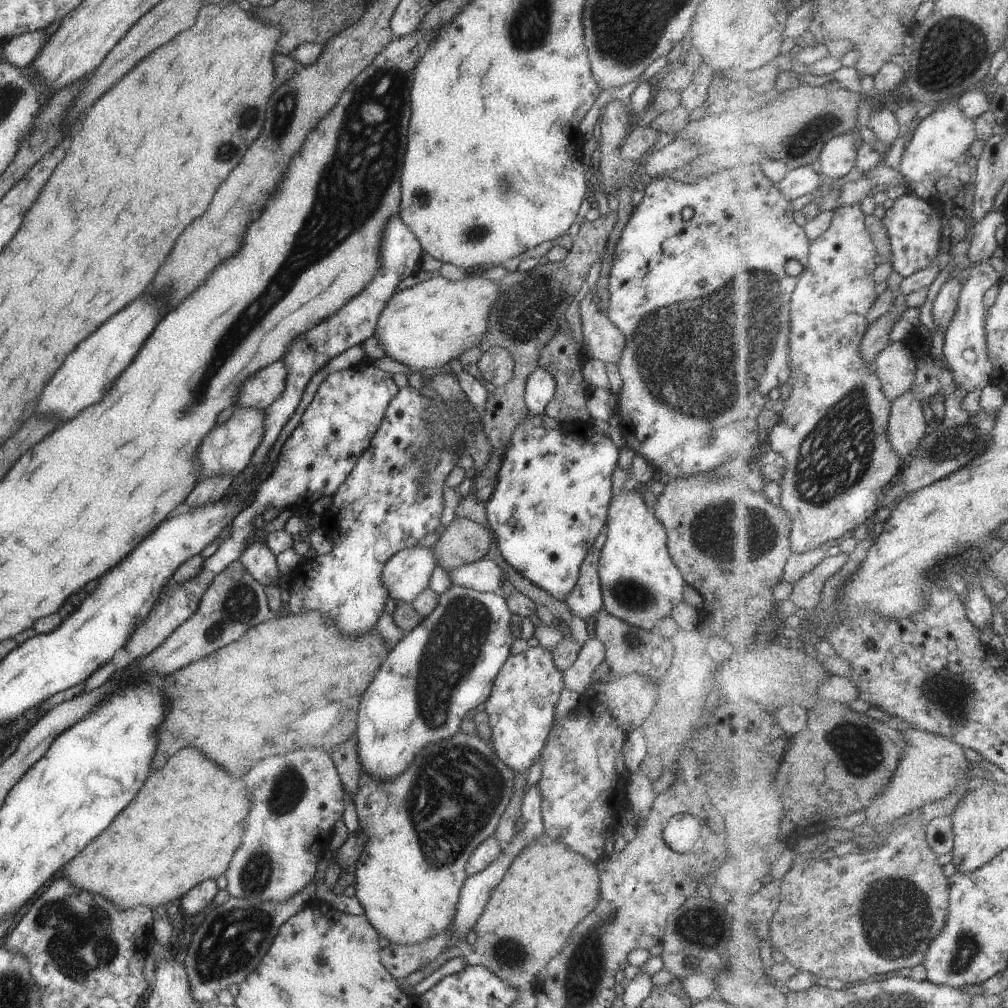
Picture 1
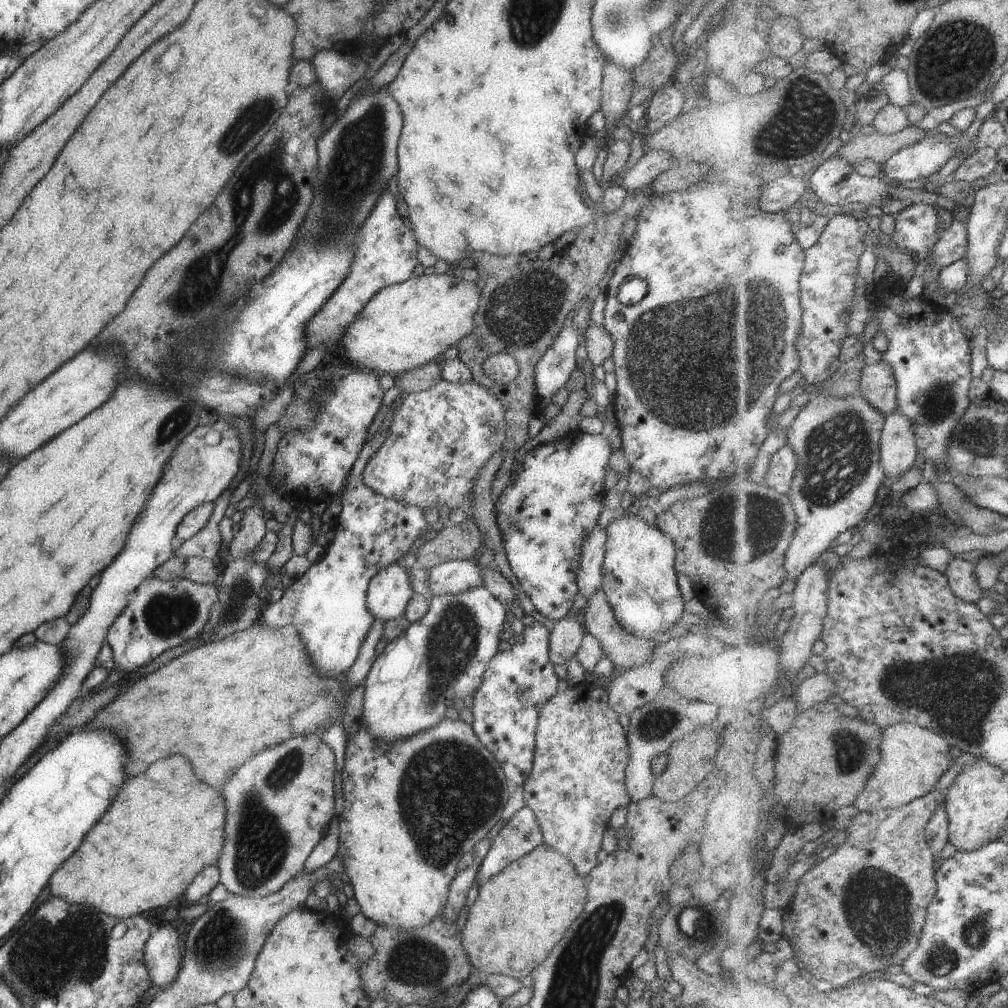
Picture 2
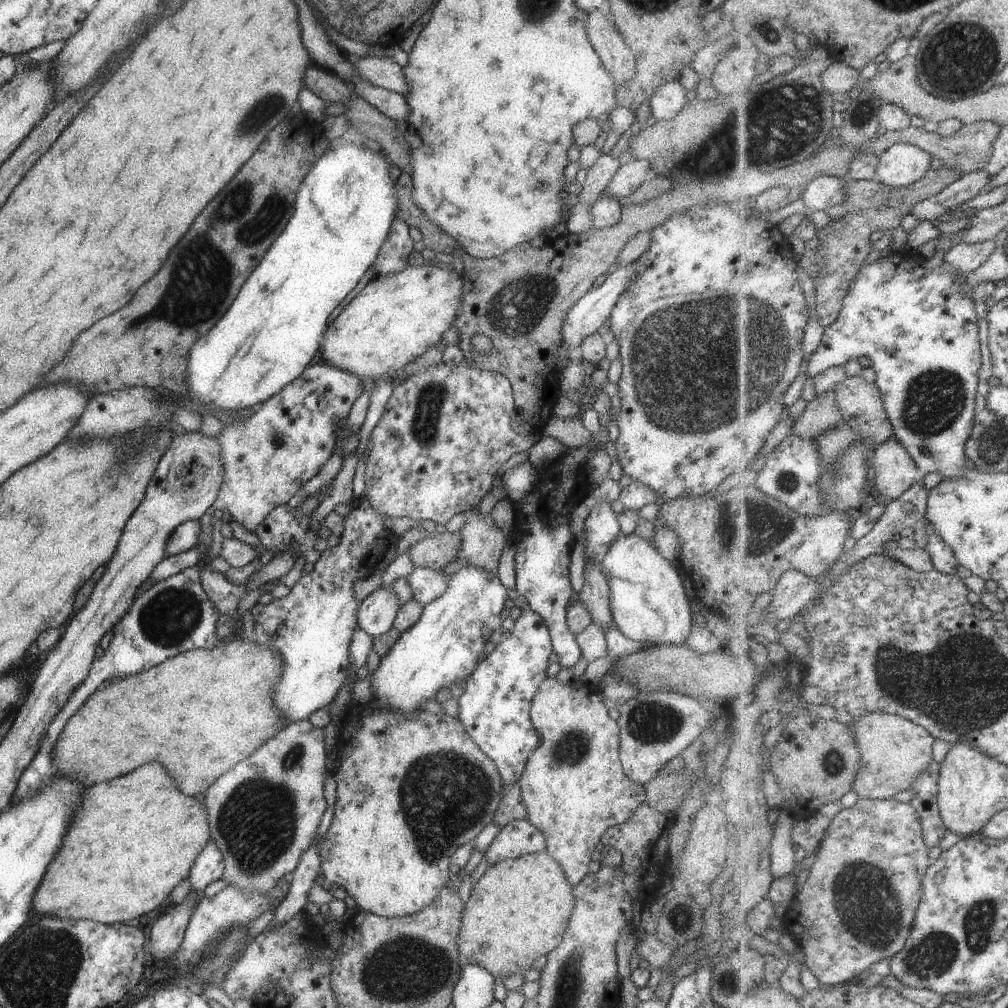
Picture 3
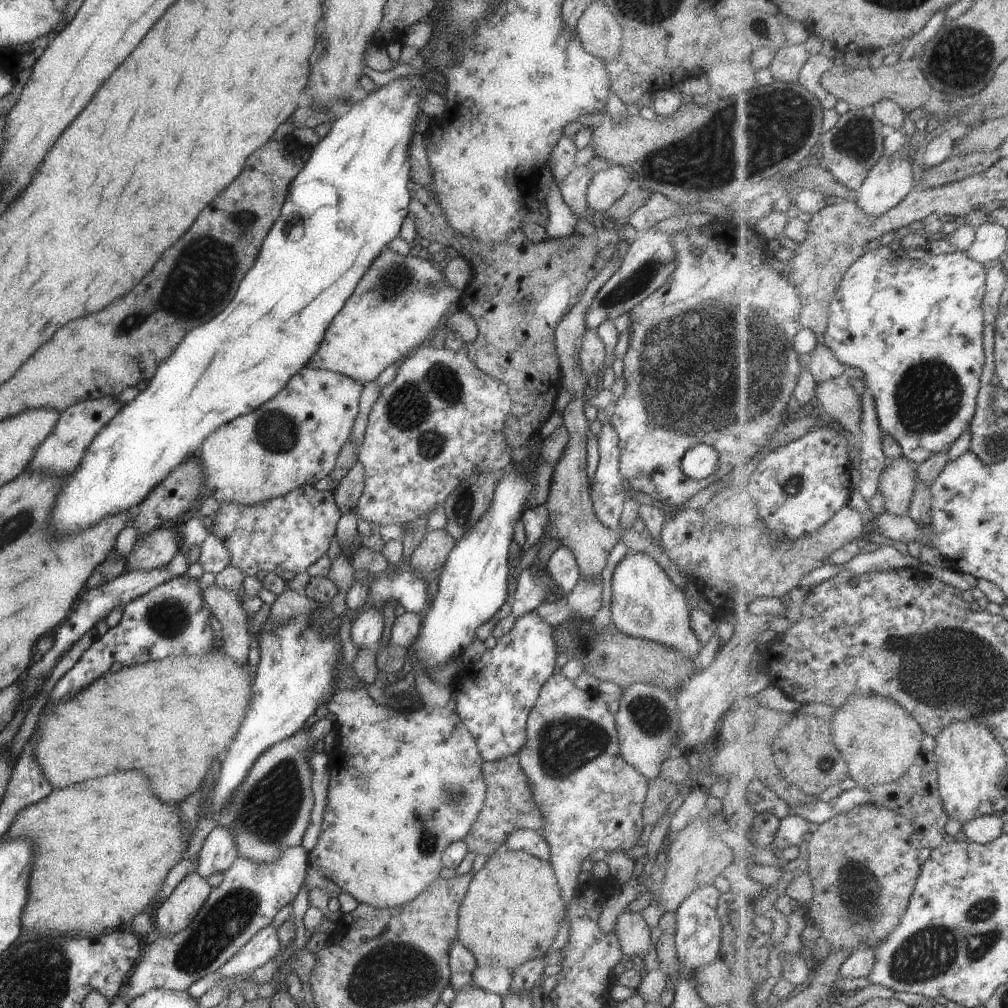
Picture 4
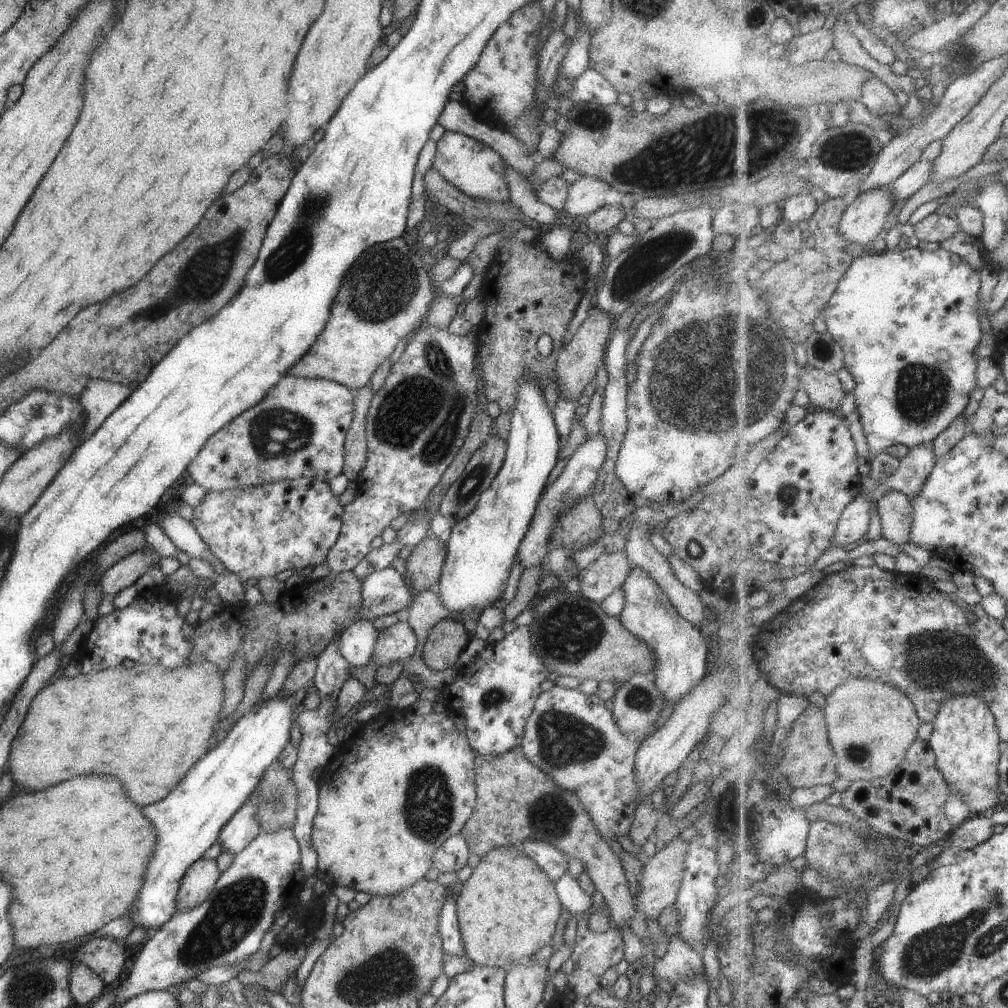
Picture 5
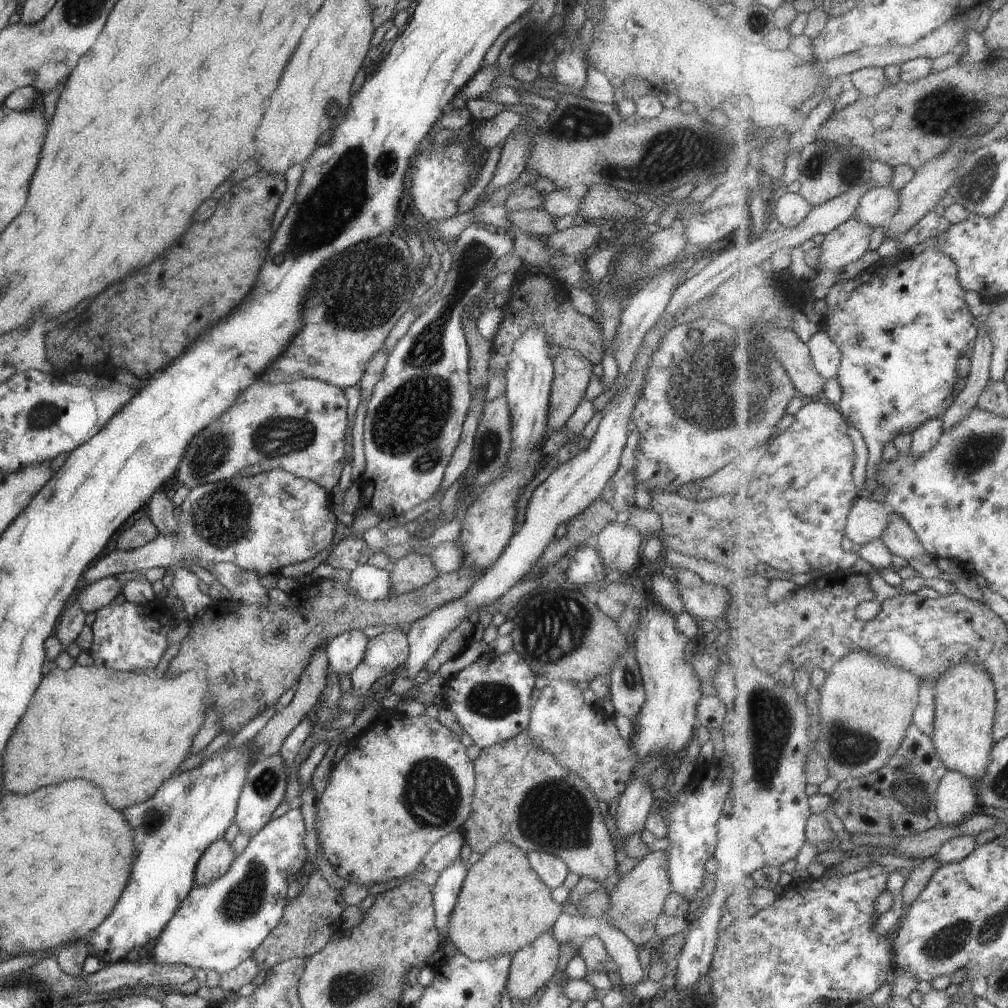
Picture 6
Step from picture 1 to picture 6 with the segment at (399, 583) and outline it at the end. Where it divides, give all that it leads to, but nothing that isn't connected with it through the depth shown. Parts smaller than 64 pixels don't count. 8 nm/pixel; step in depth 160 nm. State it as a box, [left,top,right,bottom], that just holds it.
[325,629,369,676]

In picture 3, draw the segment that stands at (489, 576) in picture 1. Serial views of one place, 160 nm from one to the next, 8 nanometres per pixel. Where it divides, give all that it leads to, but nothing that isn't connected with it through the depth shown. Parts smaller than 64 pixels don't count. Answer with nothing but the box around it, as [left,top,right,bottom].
[405,567,449,608]

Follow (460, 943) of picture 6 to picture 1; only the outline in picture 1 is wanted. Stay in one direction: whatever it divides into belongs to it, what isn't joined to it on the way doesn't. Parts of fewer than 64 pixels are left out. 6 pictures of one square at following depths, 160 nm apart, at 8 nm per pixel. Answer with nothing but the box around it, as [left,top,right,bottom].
[473,834,600,990]

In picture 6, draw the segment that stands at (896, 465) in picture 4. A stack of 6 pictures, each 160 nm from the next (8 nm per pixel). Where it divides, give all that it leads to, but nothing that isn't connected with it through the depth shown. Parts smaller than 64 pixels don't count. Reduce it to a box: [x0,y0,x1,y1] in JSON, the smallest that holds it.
[882,510,926,562]

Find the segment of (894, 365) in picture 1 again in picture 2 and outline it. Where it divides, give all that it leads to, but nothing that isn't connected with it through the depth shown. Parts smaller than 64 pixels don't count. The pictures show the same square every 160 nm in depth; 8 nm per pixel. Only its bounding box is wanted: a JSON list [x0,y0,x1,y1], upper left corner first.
[860,354,898,418]

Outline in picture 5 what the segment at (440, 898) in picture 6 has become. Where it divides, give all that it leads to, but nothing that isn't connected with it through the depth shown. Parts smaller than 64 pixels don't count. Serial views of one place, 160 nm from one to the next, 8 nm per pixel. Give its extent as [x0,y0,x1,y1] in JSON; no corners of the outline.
[438,895,465,956]

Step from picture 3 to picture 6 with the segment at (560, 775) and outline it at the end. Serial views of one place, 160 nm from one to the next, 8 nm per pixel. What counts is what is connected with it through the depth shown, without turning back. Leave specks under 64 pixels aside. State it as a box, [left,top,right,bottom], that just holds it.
[526,679,637,810]

